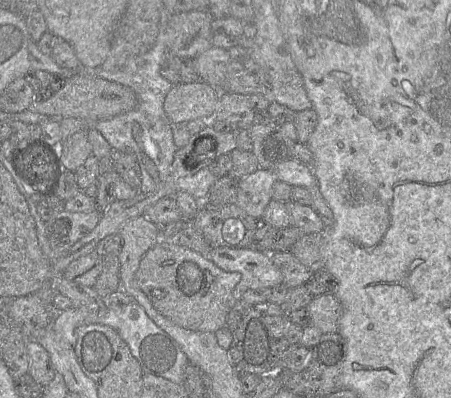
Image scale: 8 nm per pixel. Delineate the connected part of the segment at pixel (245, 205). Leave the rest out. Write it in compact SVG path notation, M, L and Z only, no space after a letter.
M258 168L239 180L235 204L255 219L263 217L277 181L278 177L273 170Z

